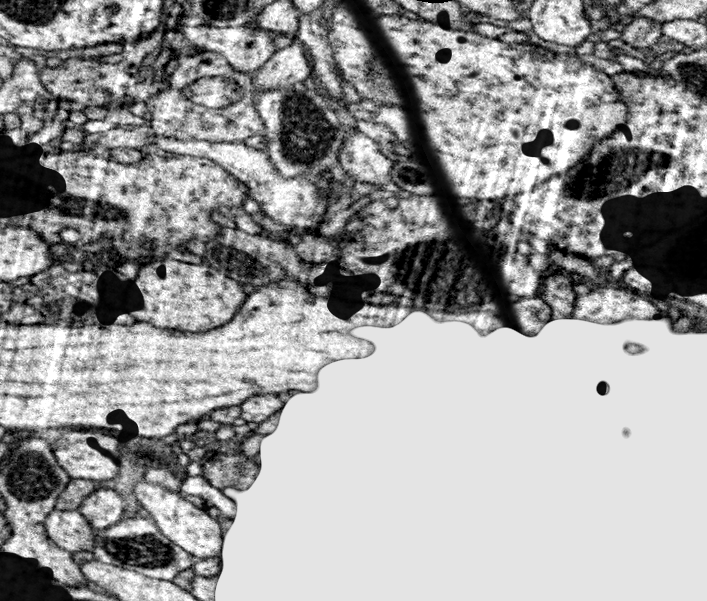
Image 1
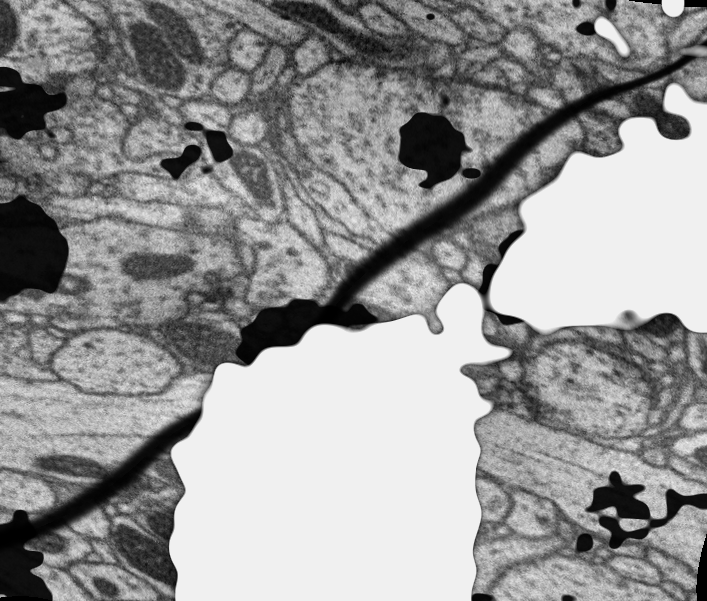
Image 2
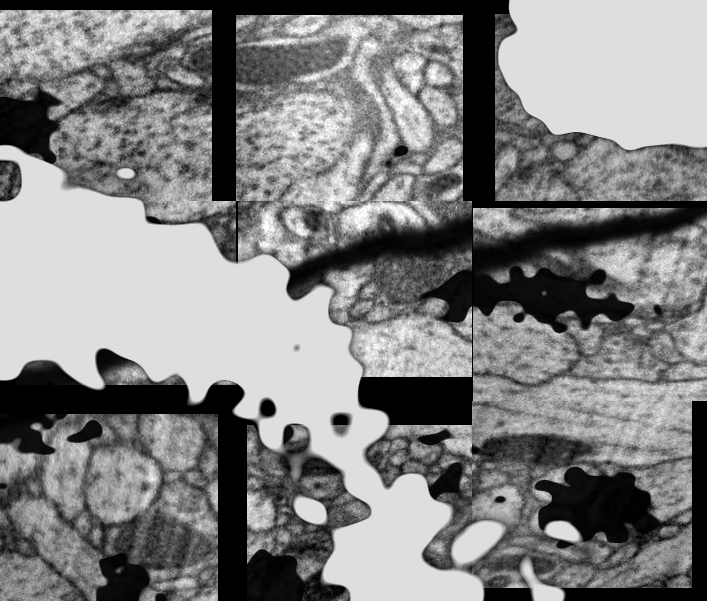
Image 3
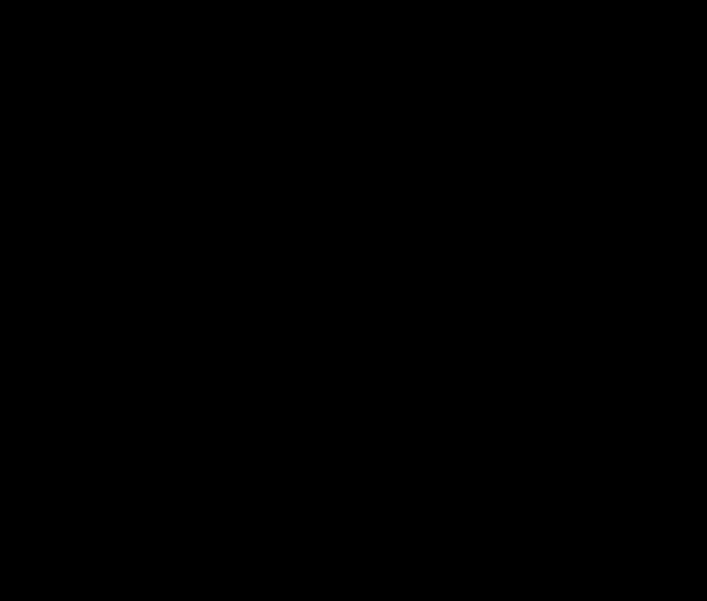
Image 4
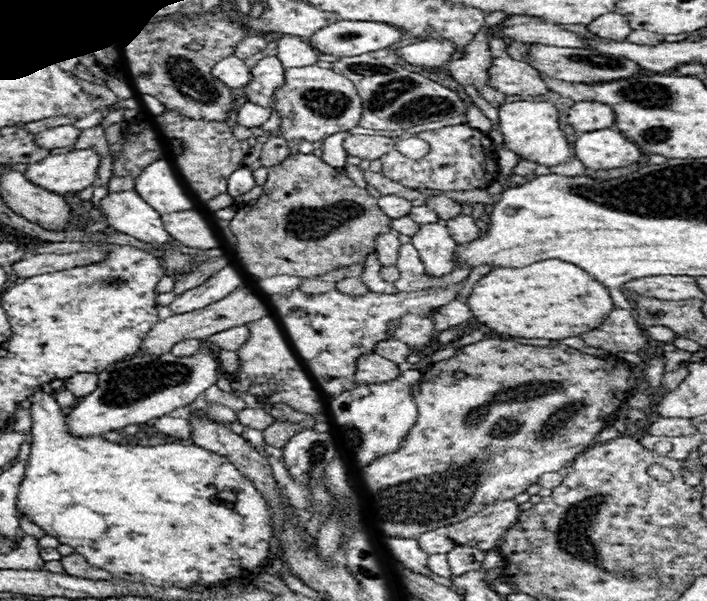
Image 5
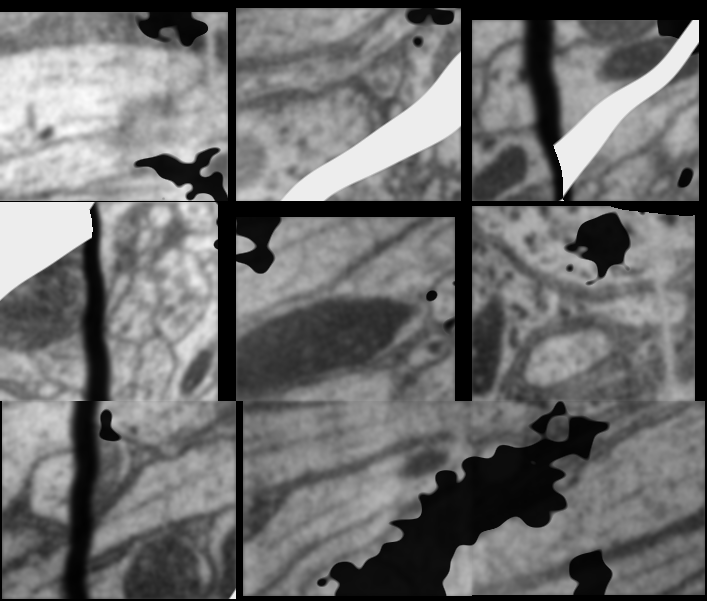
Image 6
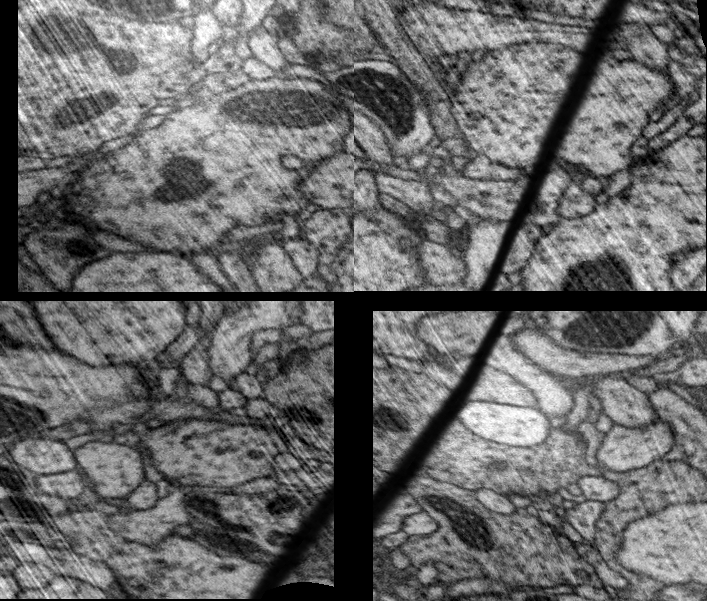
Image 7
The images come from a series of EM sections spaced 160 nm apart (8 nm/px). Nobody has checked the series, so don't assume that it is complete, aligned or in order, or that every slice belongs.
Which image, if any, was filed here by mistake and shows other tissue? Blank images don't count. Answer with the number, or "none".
6

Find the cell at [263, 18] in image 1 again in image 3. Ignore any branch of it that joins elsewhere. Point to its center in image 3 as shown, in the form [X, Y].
[436, 102]

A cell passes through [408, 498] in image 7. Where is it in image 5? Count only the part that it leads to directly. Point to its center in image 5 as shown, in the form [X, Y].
[265, 75]

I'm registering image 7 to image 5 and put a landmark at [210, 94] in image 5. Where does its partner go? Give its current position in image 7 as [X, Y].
[444, 504]

